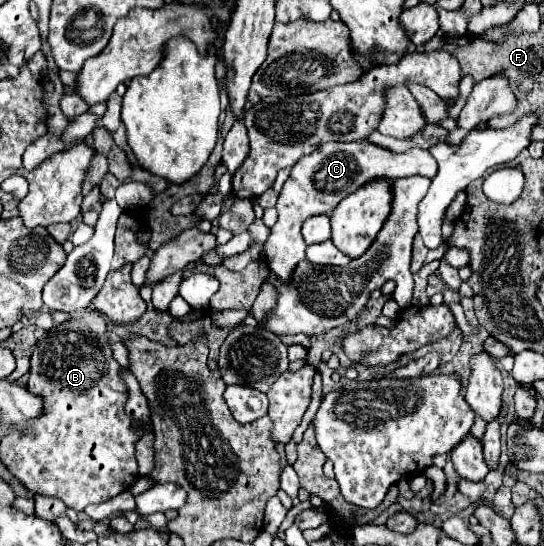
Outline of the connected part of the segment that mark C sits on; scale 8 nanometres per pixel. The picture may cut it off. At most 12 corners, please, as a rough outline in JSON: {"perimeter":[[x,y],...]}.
{"perimeter":[[327,142],[295,166],[263,246],[289,282],[301,224],[375,178],[435,176],[427,150]]}

